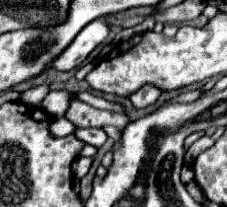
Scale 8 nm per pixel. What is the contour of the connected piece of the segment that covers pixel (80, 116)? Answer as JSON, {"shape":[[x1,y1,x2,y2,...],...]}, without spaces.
{"shape":[[78,98,70,100,70,106,66,110,66,118,78,126,78,128,86,128,86,126,106,126,112,124,118,130,122,130,128,124,128,118,120,112,110,112,110,110,98,110,92,108,84,102,80,102]]}

